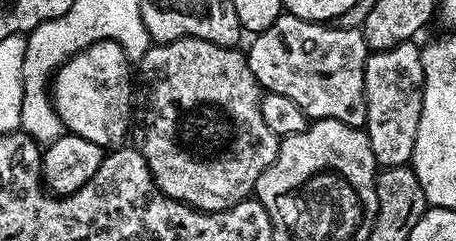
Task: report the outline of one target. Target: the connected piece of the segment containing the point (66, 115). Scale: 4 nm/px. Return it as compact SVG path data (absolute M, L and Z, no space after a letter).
M104 39L86 51L72 55L51 80L53 108L68 134L87 137L95 145L116 149L126 142L129 114L133 111L133 83L129 80L131 60L115 41Z

